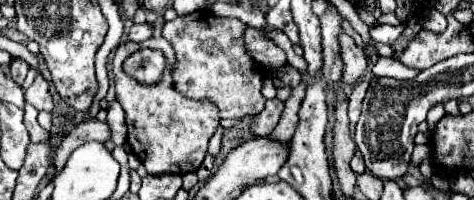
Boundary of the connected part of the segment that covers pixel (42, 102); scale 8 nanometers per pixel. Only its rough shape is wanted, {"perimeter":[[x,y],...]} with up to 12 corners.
{"perimeter":[[37,73],[23,89],[25,101],[39,111],[55,111],[49,83]]}

